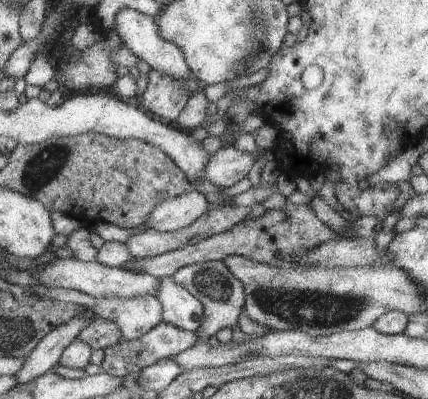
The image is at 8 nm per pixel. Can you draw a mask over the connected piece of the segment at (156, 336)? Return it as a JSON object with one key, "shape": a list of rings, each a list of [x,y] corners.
{"shape":[[[161,322],[140,338],[126,339],[122,337],[118,344],[106,348],[106,350],[104,350],[104,359],[101,367],[106,374],[110,374],[110,376],[114,376],[114,378],[137,375],[141,370],[153,365],[160,359],[170,360],[171,357],[175,357],[179,352],[188,350],[188,348],[194,346],[196,342],[198,342],[198,334],[194,334],[194,331],[186,332],[186,330],[182,330],[182,328],[174,326],[174,324]]]}

